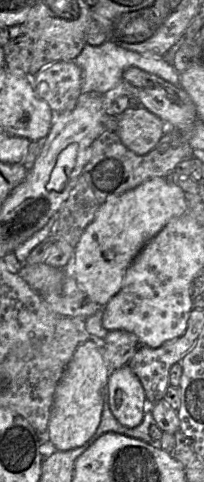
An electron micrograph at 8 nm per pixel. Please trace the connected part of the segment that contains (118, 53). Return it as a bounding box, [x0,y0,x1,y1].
[74,41,180,94]

